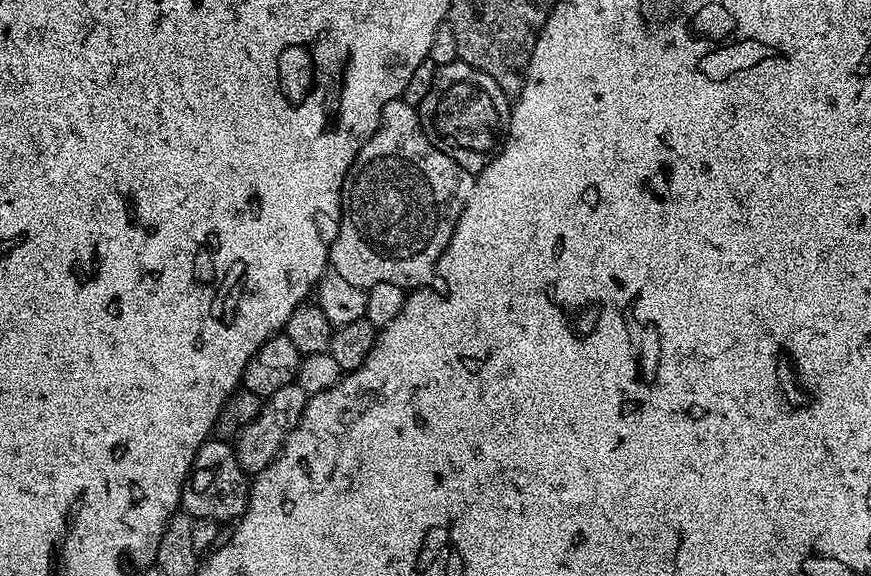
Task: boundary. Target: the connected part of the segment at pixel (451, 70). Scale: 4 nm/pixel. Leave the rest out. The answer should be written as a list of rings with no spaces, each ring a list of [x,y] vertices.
[[[459,58],[437,67],[434,86],[430,86],[430,94],[426,94],[426,98],[418,106],[418,111],[422,130],[426,130],[426,138],[430,138],[430,142],[438,146],[438,150],[442,150],[446,158],[454,158],[458,166],[462,166],[467,172],[473,174],[481,172],[500,153],[508,134],[508,123],[512,117],[510,97],[502,90],[502,86],[498,86],[498,82],[490,78],[490,74],[482,74],[482,70],[470,66],[465,60]]]

